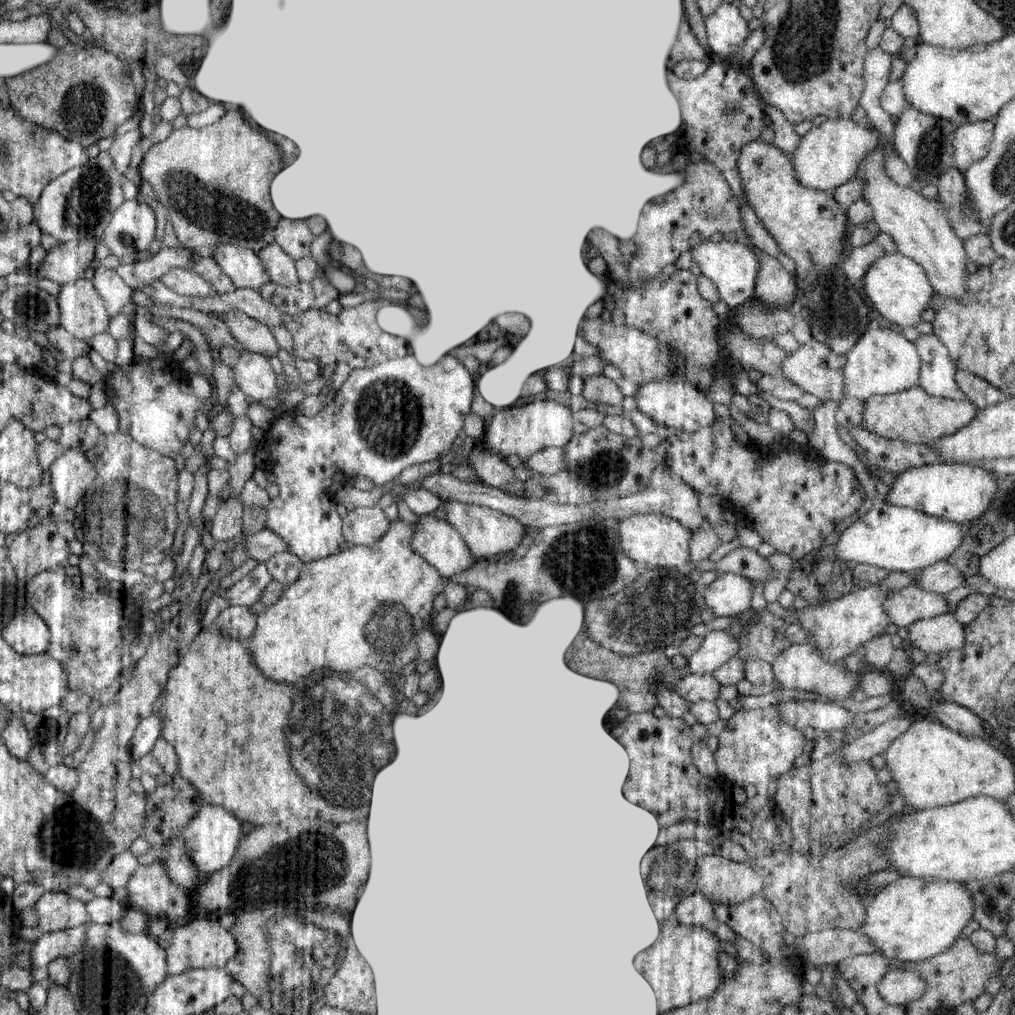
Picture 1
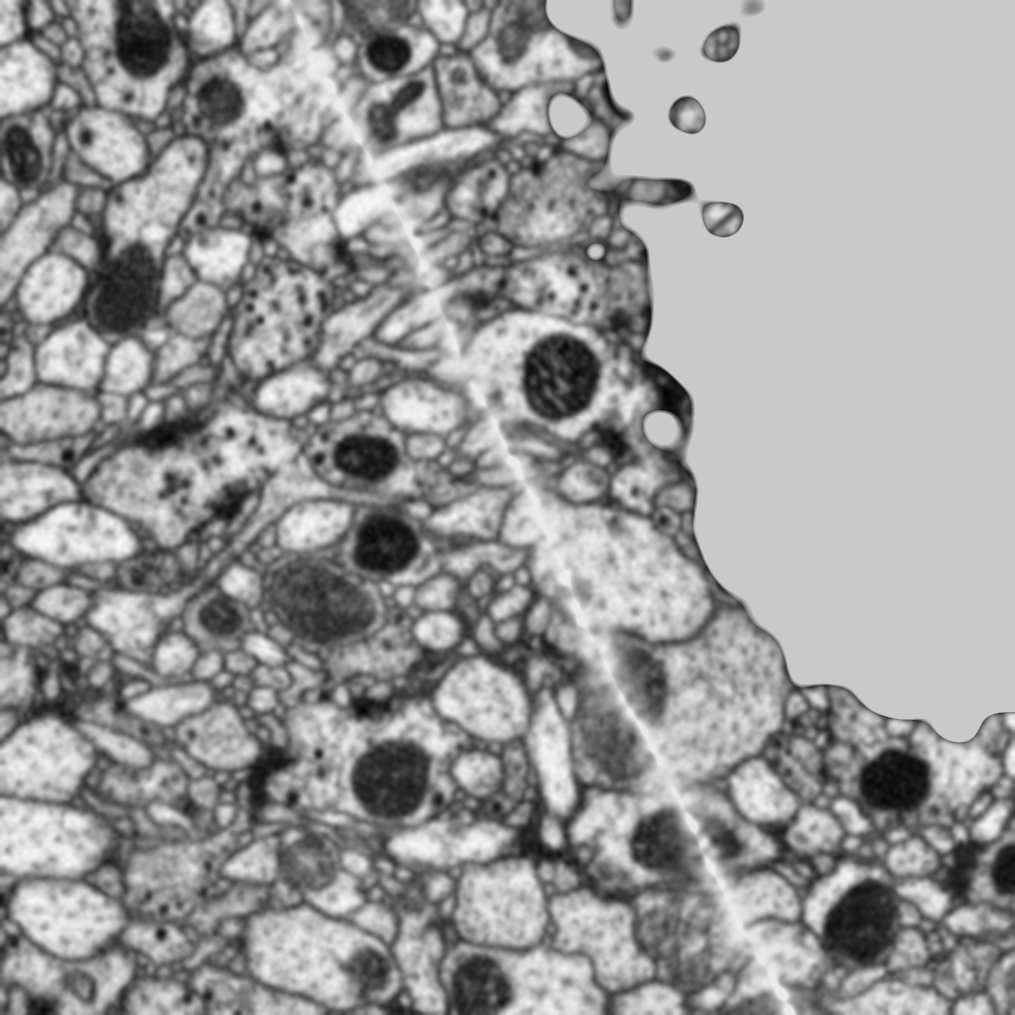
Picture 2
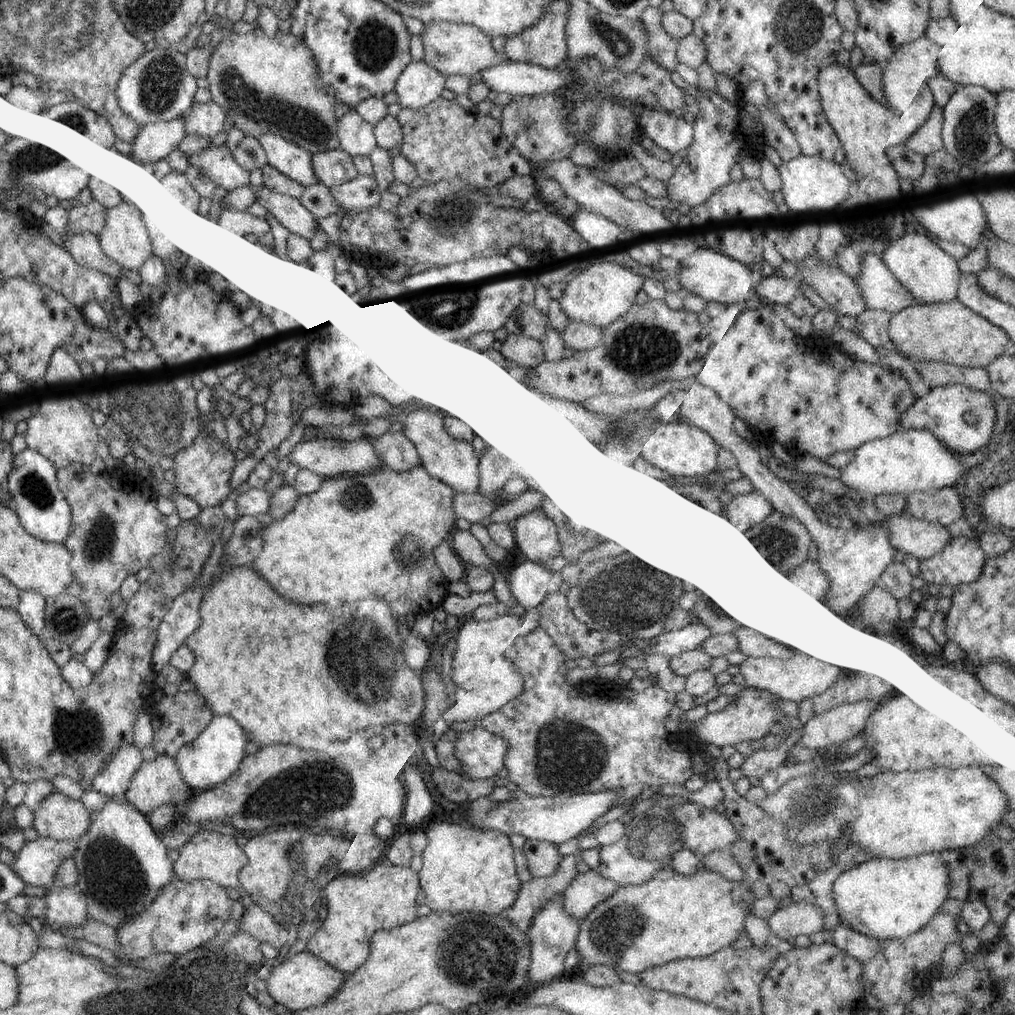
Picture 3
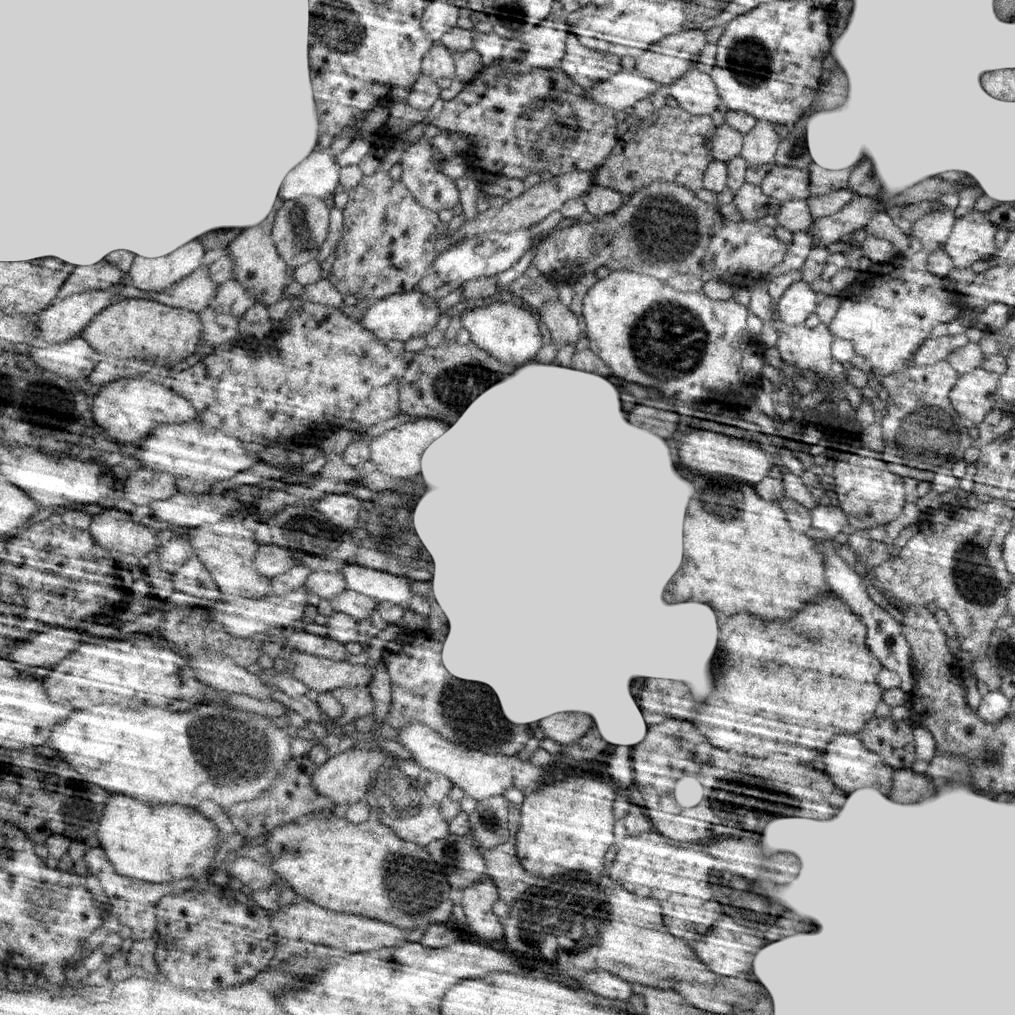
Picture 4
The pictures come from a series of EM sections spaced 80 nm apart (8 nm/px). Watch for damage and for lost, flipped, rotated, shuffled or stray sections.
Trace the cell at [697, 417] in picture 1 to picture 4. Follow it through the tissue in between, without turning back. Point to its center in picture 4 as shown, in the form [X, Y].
[402, 317]

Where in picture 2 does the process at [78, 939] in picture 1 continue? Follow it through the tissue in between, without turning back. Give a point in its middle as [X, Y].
[934, 901]

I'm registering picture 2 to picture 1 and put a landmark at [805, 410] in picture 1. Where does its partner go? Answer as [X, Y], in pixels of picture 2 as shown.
[152, 402]

